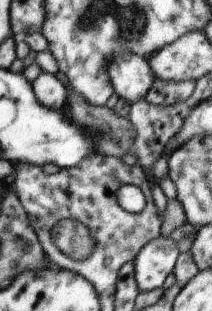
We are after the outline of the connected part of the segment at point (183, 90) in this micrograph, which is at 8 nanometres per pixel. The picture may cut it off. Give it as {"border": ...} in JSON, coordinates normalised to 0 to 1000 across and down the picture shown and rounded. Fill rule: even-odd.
{"border":[[[731,254],[679,322],[745,341],[811,341],[896,315],[920,283],[925,260],[906,254],[849,264],[821,264],[821,257],[774,264],[774,257]]]}

